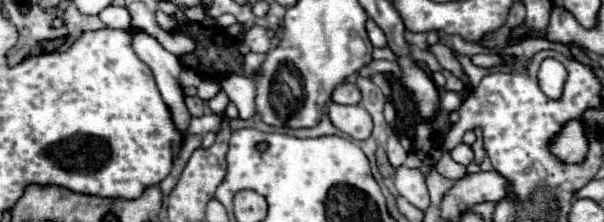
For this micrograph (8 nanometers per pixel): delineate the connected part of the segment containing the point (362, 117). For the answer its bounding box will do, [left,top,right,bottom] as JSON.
[328,103,372,139]

